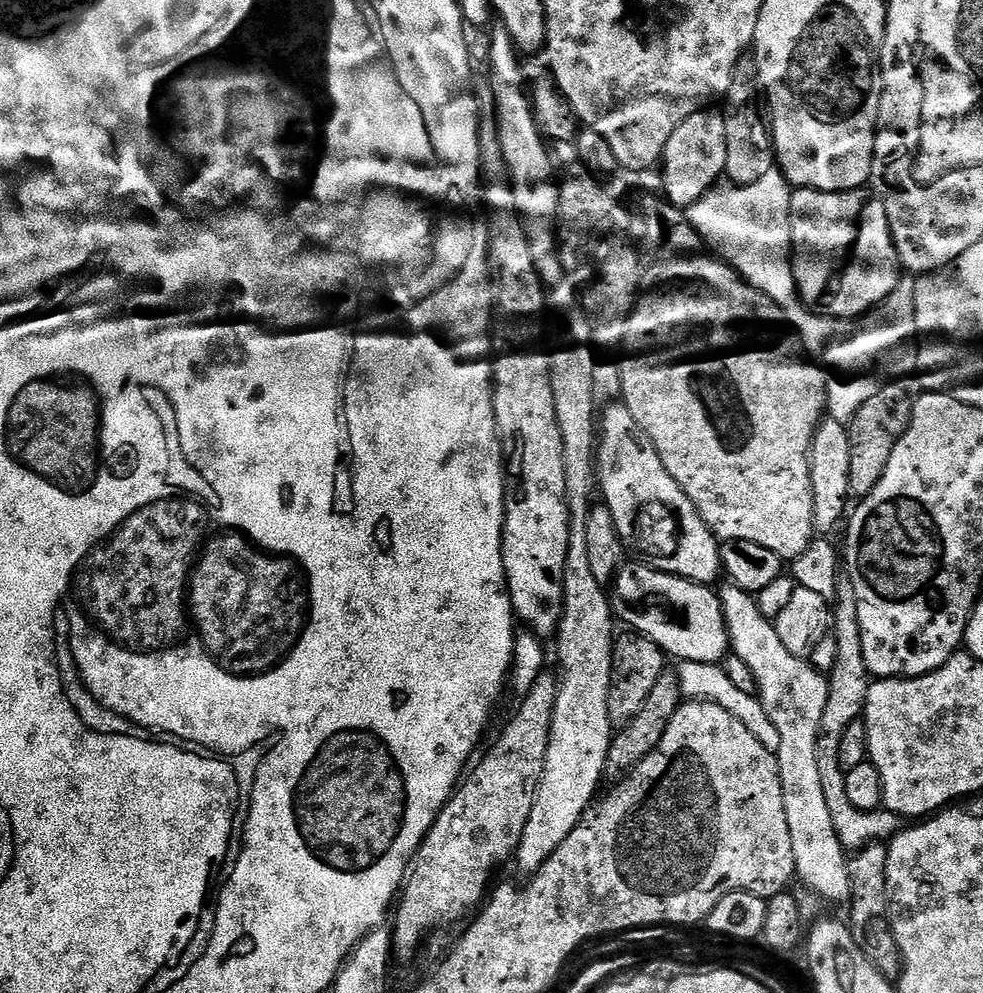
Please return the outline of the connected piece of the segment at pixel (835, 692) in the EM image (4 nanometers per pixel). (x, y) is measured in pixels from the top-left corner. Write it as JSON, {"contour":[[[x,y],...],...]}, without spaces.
{"contour":[[[855,607],[835,609],[834,635],[837,642],[837,662],[833,666],[828,681],[828,697],[826,698],[826,710],[822,710],[822,726],[818,730],[818,774],[822,778],[822,794],[826,794],[826,806],[830,808],[830,818],[834,824],[834,830],[840,839],[840,845],[846,850],[859,850],[868,844],[879,844],[891,841],[897,832],[901,831],[901,817],[895,816],[887,810],[863,812],[854,806],[850,806],[850,800],[846,798],[846,786],[844,785],[844,772],[838,762],[838,746],[842,742],[842,734],[846,734],[846,726],[861,719],[864,714],[864,703],[870,677],[868,667],[864,662],[862,644],[860,642],[860,627],[856,621]]]}

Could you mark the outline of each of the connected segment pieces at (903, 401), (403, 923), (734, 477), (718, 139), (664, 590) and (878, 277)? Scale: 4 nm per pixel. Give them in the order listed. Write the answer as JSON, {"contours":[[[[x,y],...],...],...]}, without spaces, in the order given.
{"contours":[[[[881,388],[870,402],[866,402],[854,414],[847,425],[850,438],[850,486],[849,497],[863,498],[878,486],[882,474],[886,474],[886,462],[890,462],[890,454],[894,454],[894,446],[902,438],[902,434],[908,429],[908,423],[912,421],[913,397],[908,397],[904,388]]],[[[540,675],[530,691],[523,693],[520,709],[509,718],[496,745],[485,754],[472,777],[470,772],[452,793],[419,850],[412,855],[394,908],[396,921],[390,925],[392,951],[397,957],[410,959],[431,932],[456,924],[468,911],[471,913],[485,899],[484,890],[492,871],[515,857],[546,758],[558,683],[555,675],[548,675]]],[[[688,254],[683,258],[669,259],[672,261],[660,268],[660,281],[649,292],[639,293],[624,335],[623,347],[628,348],[629,356],[618,364],[620,396],[622,403],[630,410],[643,439],[656,451],[670,478],[678,482],[678,486],[696,508],[696,513],[699,514],[705,527],[712,532],[717,541],[752,542],[764,546],[766,550],[772,550],[774,554],[780,556],[781,561],[791,562],[798,559],[814,539],[808,451],[826,412],[826,396],[822,391],[822,384],[816,381],[815,370],[796,357],[798,344],[794,339],[794,329],[785,318],[784,311],[769,296],[744,283],[744,279],[723,260],[719,258],[711,260],[704,255]]],[[[701,110],[690,114],[666,142],[662,157],[664,168],[664,192],[669,204],[688,209],[698,198],[706,195],[725,175],[726,166],[726,122],[723,111]]],[[[628,562],[616,573],[610,584],[610,603],[613,617],[629,624],[633,633],[646,637],[664,651],[665,657],[673,661],[689,660],[703,664],[719,665],[729,655],[730,641],[728,628],[724,625],[724,611],[720,597],[706,584],[696,584],[681,576],[671,576],[669,572],[660,572],[639,562]]],[[[867,187],[855,188],[849,192],[815,192],[813,188],[795,189],[790,198],[790,230],[792,231],[792,250],[790,255],[792,257],[792,273],[796,279],[796,288],[800,292],[801,300],[819,315],[827,316],[837,322],[852,320],[855,316],[860,316],[859,318],[867,317],[869,313],[879,308],[887,300],[889,294],[896,289],[896,285],[902,279],[900,259],[892,241],[890,222],[886,218],[886,206],[882,206],[882,202],[877,198],[876,193]]]]}

